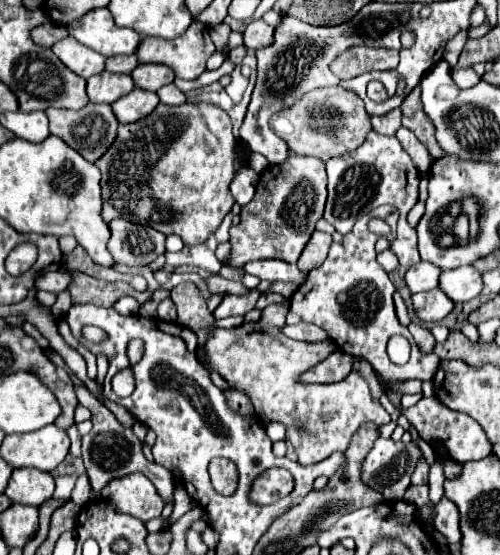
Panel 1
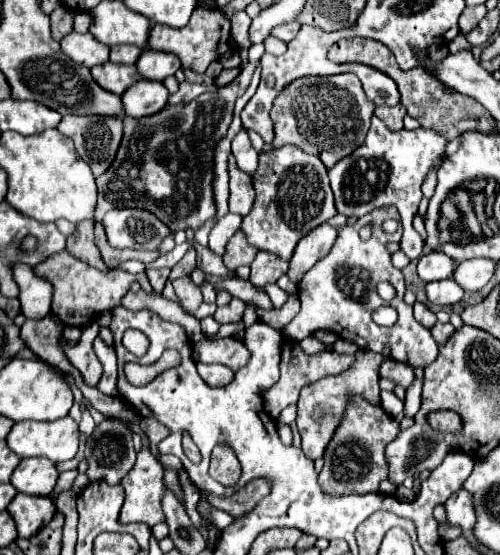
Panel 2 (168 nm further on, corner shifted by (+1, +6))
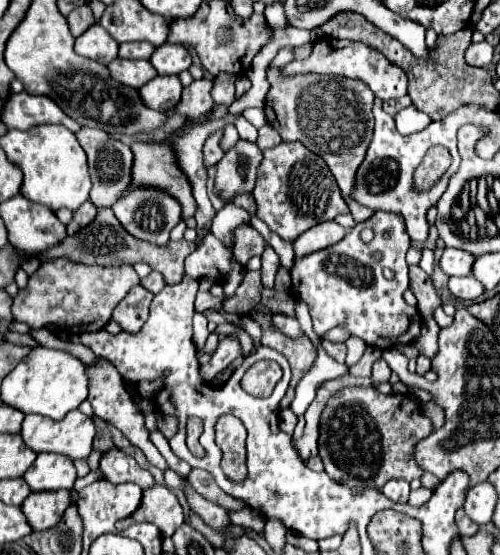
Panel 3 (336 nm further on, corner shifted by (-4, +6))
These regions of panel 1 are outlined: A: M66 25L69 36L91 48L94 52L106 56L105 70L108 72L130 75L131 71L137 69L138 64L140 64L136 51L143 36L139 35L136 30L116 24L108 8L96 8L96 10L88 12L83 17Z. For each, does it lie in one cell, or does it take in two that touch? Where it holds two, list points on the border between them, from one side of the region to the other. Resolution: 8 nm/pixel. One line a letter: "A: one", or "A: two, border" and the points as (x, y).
A: two, border (135, 54), (109, 55), (106, 57)

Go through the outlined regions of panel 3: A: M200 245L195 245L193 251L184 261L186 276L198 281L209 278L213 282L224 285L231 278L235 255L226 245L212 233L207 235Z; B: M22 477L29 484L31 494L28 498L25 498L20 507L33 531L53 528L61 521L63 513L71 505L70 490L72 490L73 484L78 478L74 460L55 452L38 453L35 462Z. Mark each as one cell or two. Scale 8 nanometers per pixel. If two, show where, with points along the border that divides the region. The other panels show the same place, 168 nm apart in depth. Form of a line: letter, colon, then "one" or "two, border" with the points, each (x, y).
A: one
B: two, border (31, 491), (62, 488), (66, 488), (69, 491)

